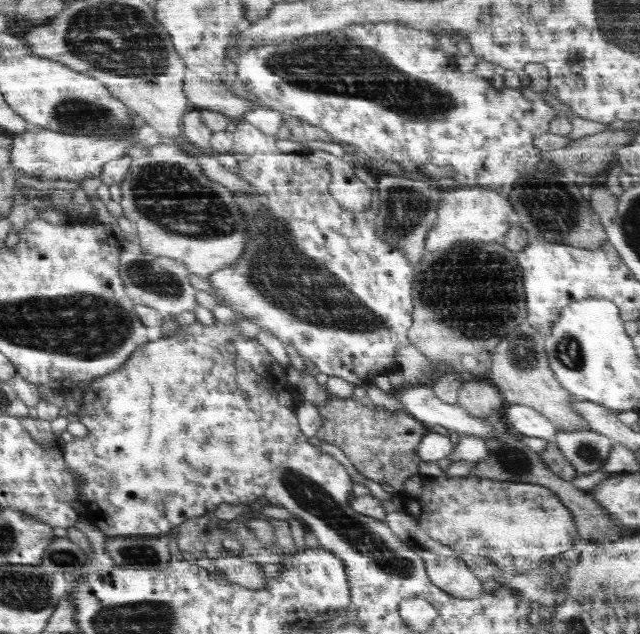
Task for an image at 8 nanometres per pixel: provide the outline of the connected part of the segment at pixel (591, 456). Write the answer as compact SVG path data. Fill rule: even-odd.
M591 428L557 431L553 440L579 474L591 474L603 466L613 448L612 440Z

